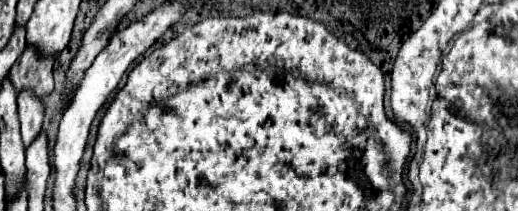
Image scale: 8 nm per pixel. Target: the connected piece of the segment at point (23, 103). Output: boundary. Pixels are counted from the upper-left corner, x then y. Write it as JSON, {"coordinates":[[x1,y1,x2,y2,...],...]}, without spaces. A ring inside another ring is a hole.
{"coordinates":[[18,95,18,115,22,125,22,141,24,145,30,145,34,137,42,131,44,101,34,99,32,95]]}

